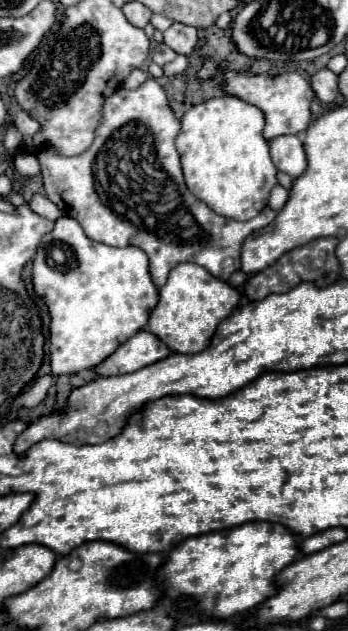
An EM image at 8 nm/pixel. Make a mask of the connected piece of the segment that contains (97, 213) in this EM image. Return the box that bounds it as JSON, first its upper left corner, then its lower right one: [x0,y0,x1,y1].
[37,77,277,287]

